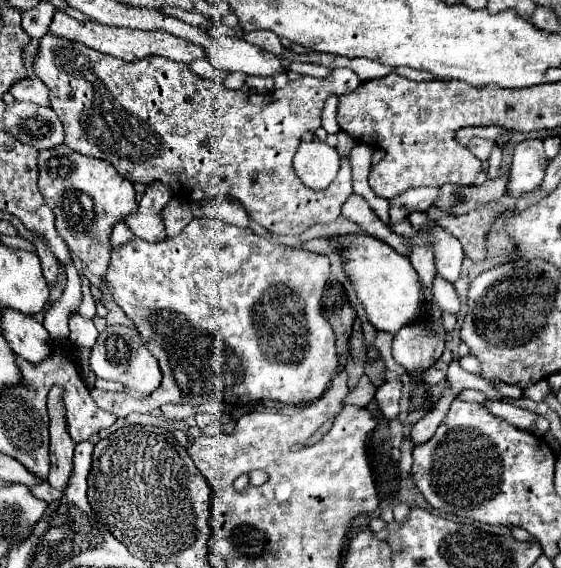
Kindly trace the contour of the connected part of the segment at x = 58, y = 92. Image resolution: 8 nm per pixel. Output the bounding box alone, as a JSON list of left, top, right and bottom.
[34,33,360,235]

